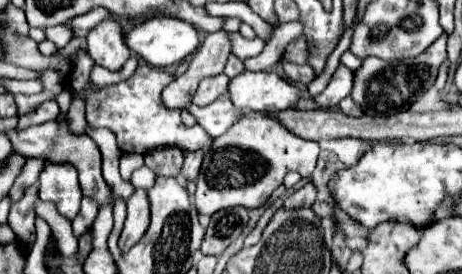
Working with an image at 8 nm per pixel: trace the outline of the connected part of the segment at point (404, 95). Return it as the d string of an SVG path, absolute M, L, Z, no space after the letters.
M446 33L436 39L422 55L416 55L414 59L394 59L384 61L378 57L366 57L358 71L354 71L354 87L350 97L354 103L362 107L366 115L372 117L386 117L396 115L400 111L408 111L410 105L436 81L436 73L440 63L446 59Z

